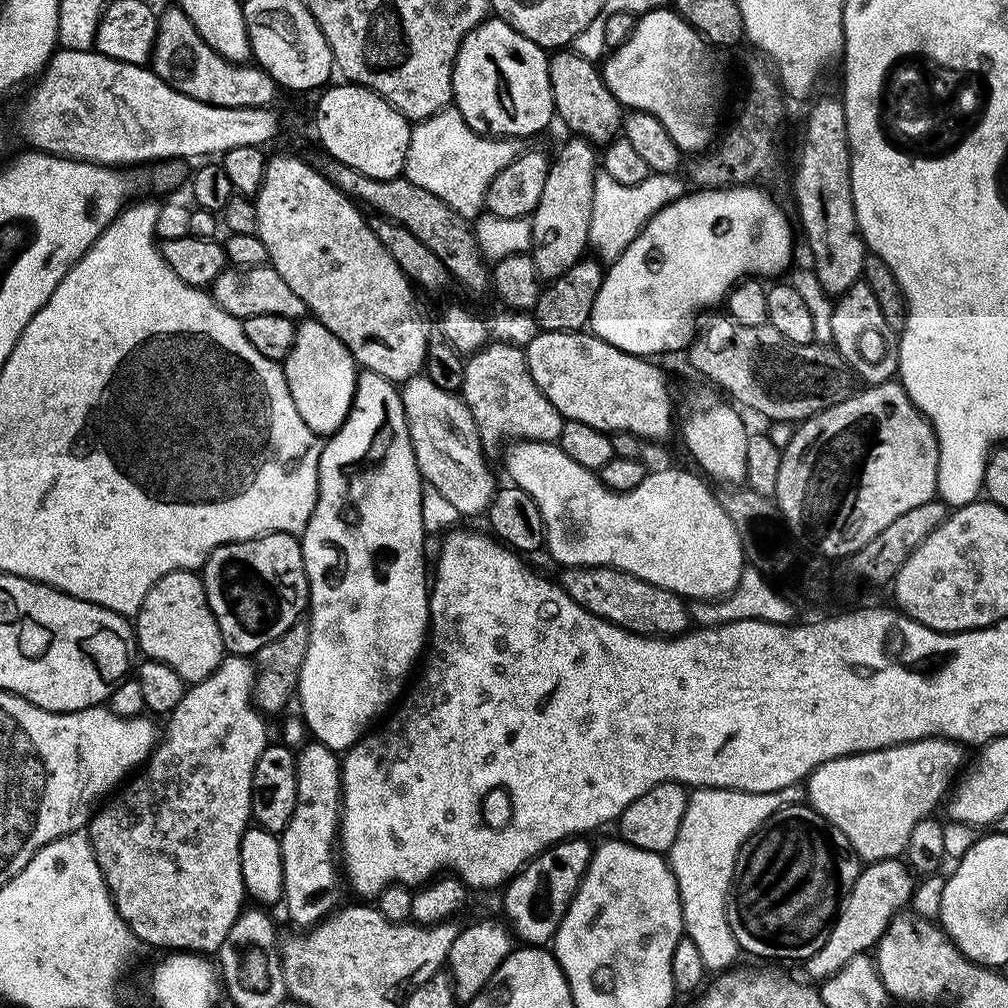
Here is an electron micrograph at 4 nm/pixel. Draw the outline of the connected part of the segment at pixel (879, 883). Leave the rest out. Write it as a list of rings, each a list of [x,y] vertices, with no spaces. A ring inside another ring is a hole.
[[[903,859],[874,860],[861,867],[858,878],[848,897],[840,906],[840,915],[836,917],[830,938],[818,954],[806,961],[806,968],[816,982],[823,982],[834,975],[848,960],[860,953],[875,949],[882,938],[886,926],[895,918],[897,912],[912,896],[914,873]]]

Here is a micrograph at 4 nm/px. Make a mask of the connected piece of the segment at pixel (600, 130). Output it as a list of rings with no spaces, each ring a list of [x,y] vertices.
[[[556,50],[548,57],[550,86],[556,116],[569,128],[573,137],[587,140],[593,146],[607,146],[621,135],[625,109],[606,86],[601,69],[571,50]]]

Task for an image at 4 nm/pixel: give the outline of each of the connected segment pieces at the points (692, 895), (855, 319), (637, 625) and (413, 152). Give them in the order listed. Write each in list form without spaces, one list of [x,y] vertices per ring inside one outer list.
[[[796,786],[783,788],[777,792],[738,792],[734,788],[698,788],[689,795],[686,814],[682,814],[682,826],[678,826],[678,838],[674,838],[670,863],[680,891],[684,930],[694,942],[694,946],[698,946],[705,969],[712,971],[713,968],[713,973],[719,974],[731,969],[737,963],[736,939],[728,921],[728,894],[732,878],[736,875],[736,859],[740,848],[779,808],[797,803],[801,796],[801,789]]]
[[[858,283],[850,286],[850,290],[843,292],[832,306],[832,344],[848,367],[852,369],[857,377],[860,376],[865,381],[865,385],[882,384],[885,380],[891,380],[897,375],[900,367],[900,341],[897,333],[893,332],[892,327],[882,318],[882,310],[878,306],[870,286]]]
[[[564,568],[561,573],[558,583],[570,599],[578,602],[578,606],[582,606],[592,615],[601,616],[619,628],[636,632],[640,636],[659,636],[661,638],[683,636],[685,632],[689,631],[689,605],[686,603],[685,597],[676,596],[670,590],[654,586],[640,578],[634,578],[632,574],[626,574],[617,568]]]
[[[449,106],[413,127],[403,175],[414,182],[414,186],[430,190],[430,194],[442,198],[446,206],[468,218],[472,208],[481,207],[482,197],[492,179],[508,165],[509,160],[516,159],[521,151],[520,144],[516,138],[480,136],[466,126],[455,106]]]

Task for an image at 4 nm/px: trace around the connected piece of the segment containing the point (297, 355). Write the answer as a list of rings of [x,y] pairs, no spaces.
[[[304,318],[297,323],[294,346],[290,354],[282,362],[286,386],[290,386],[290,398],[294,398],[294,406],[298,406],[298,414],[302,414],[302,422],[310,426],[310,430],[321,438],[327,438],[339,430],[346,414],[352,405],[358,365],[350,350],[326,326],[322,326],[315,318]]]

